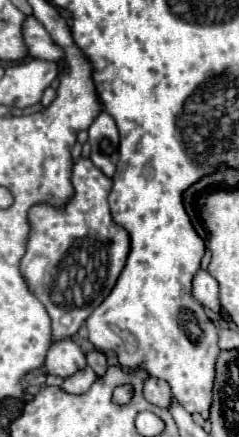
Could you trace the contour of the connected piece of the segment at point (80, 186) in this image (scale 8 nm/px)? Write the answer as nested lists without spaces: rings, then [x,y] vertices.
[[[80,157],[72,163],[72,185],[74,197],[68,199],[62,207],[38,203],[28,211],[30,233],[26,241],[26,253],[20,261],[20,273],[26,279],[28,289],[38,297],[52,319],[52,341],[70,339],[78,333],[88,315],[110,295],[130,253],[130,235],[122,225],[114,223],[108,207],[112,179],[108,179],[98,167],[94,167],[90,159]]]

